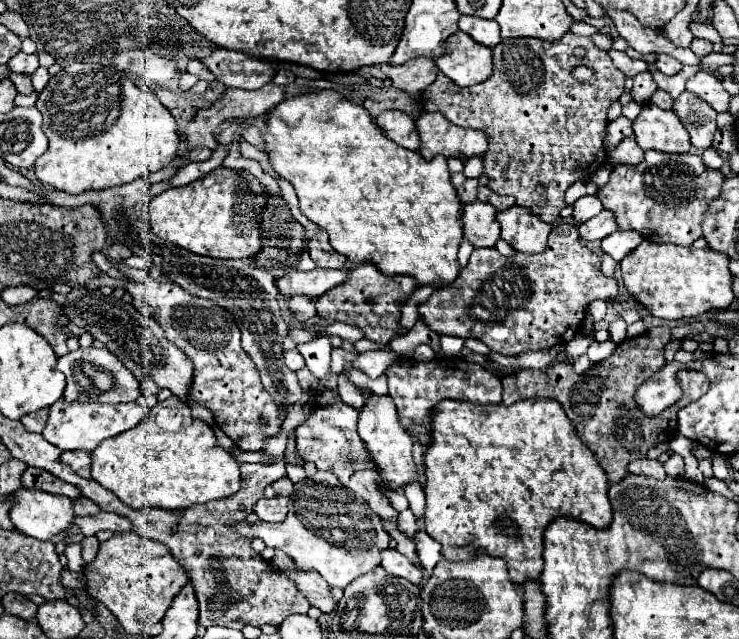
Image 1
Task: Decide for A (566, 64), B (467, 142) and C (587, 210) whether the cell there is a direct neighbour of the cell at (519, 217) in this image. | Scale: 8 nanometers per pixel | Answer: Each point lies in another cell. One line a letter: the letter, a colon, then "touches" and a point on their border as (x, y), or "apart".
A: touches (534, 214)
B: apart
C: apart

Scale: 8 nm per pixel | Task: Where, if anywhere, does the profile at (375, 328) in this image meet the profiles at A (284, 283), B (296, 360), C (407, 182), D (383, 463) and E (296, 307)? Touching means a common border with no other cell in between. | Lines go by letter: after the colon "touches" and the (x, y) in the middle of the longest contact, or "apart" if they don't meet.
A: touches (334, 286)
B: apart
C: touches (386, 275)
D: apart
E: touches (315, 309)

